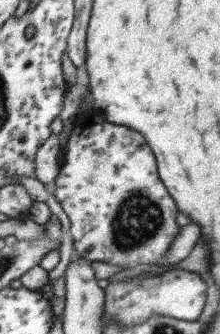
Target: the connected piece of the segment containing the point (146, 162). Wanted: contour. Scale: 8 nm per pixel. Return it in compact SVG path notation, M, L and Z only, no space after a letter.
M83 122L81 131L73 131L65 163L57 177L53 191L64 212L70 219L70 232L75 252L91 261L103 261L114 265L137 265L156 268L156 263L167 254L181 226L177 225L180 210L169 195L168 188L158 171L158 158L147 144L146 137L138 130L109 122Z

